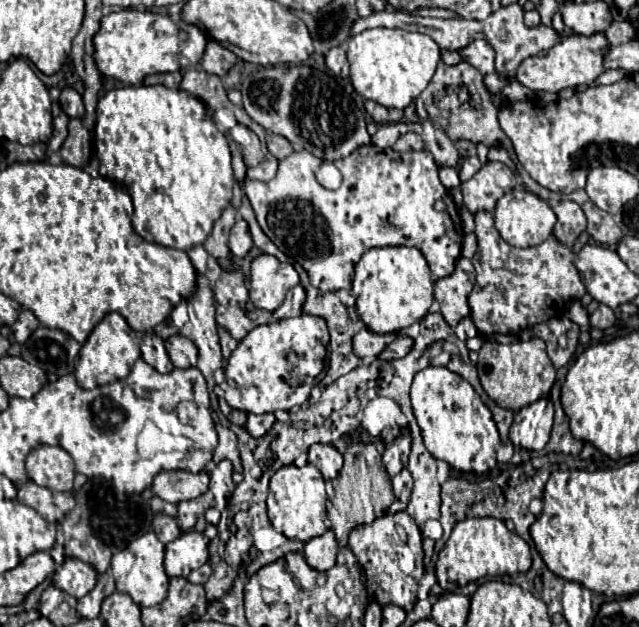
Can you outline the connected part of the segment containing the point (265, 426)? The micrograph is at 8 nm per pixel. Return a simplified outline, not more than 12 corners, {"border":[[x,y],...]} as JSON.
{"border":[[247,414],[245,428],[261,438],[275,422],[273,414]]}

